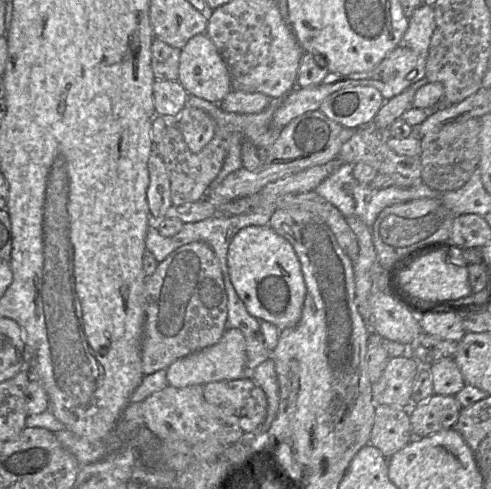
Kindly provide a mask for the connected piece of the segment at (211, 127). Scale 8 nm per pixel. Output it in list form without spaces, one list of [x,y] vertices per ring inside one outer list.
[[[187,105],[176,119],[177,127],[193,153],[200,152],[216,135],[214,119],[203,110]]]

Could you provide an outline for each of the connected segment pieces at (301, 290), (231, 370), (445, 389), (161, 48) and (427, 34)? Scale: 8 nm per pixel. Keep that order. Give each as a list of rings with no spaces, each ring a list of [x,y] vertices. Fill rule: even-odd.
[[[269,224],[249,225],[240,229],[229,244],[227,265],[231,283],[250,315],[274,324],[279,331],[299,322],[306,294],[301,264],[292,245]]]
[[[227,328],[216,344],[174,361],[166,369],[166,378],[168,385],[175,388],[241,379],[248,373],[246,361],[246,341],[243,333],[237,328]]]
[[[453,357],[441,358],[429,365],[435,394],[455,395],[466,384]]]
[[[154,37],[151,46],[151,66],[155,80],[178,81],[181,50]]]
[[[422,4],[409,18],[408,28],[399,46],[406,46],[421,54],[428,55],[434,29],[434,9],[432,6]]]

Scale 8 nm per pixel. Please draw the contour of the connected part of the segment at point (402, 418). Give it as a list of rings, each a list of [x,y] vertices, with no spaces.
[[[387,404],[375,406],[369,443],[378,448],[385,458],[390,458],[413,438],[405,411]]]

